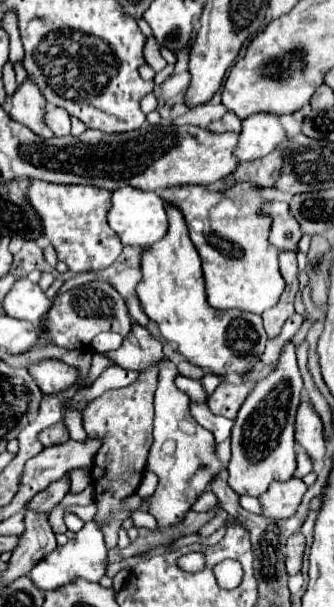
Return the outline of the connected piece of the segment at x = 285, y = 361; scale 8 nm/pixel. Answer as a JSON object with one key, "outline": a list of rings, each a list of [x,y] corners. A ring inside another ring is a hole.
{"outline":[[[288,342],[280,354],[278,366],[268,378],[258,382],[242,404],[232,428],[232,460],[228,466],[228,484],[238,494],[260,496],[278,476],[294,474],[294,420],[300,406],[302,376],[296,364],[296,348]]]}

